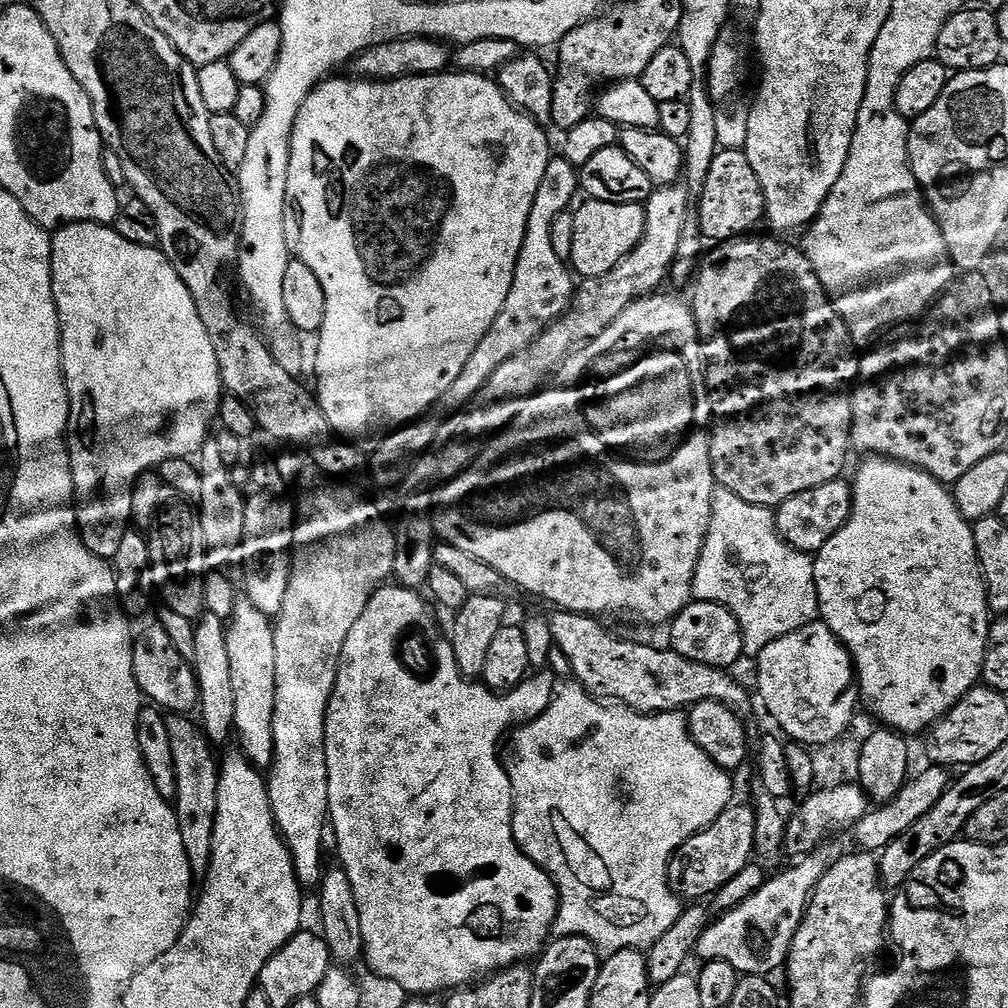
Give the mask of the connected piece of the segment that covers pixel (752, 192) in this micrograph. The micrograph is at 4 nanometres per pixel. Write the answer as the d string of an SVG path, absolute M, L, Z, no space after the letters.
M743 150L739 152L717 151L714 162L710 162L710 174L706 174L706 184L702 194L698 198L700 213L700 235L708 242L723 242L725 240L735 240L738 236L751 233L756 223L765 219L764 195L762 186L758 182L758 174L754 174L754 166L746 158Z

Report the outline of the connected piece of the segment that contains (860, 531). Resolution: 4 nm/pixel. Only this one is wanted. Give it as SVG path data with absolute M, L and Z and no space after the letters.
M883 456L865 459L865 464L856 472L856 480L851 481L853 506L848 521L815 553L814 582L820 603L819 619L830 626L832 633L843 642L852 655L852 662L858 677L858 696L868 703L868 708L880 719L881 725L901 734L908 732L927 733L936 721L943 718L959 700L981 683L980 671L982 658L986 654L986 638L990 623L988 592L984 588L984 576L980 572L980 559L976 553L976 543L972 524L965 520L956 505L956 497L945 485L941 484L921 468L903 464L897 460L885 460Z

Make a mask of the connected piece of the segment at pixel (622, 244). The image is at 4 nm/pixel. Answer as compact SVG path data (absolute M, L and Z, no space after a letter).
M589 199L583 203L574 212L574 250L570 264L577 277L601 276L614 270L621 258L630 255L644 237L644 204L619 204Z

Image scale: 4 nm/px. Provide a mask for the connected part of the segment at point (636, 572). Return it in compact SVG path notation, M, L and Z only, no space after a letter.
M548 386L536 395L528 397L515 420L499 435L487 441L486 447L476 457L476 463L472 467L467 468L455 480L447 481L443 485L445 502L460 504L461 509L442 509L440 517L437 515L434 523L439 539L443 543L458 546L458 550L466 550L466 554L474 554L478 562L486 562L486 566L494 566L494 570L498 570L498 574L502 574L502 578L506 578L509 585L516 587L517 584L522 591L529 592L532 596L541 596L542 599L556 604L552 606L557 609L582 612L597 618L604 618L609 612L612 616L633 616L644 624L667 625L694 599L692 594L694 570L698 570L698 558L706 542L712 517L712 499L717 487L710 466L710 436L707 431L693 431L663 463L629 462L613 454L596 432L589 428L578 407L578 400L576 404L576 396L570 389Z

